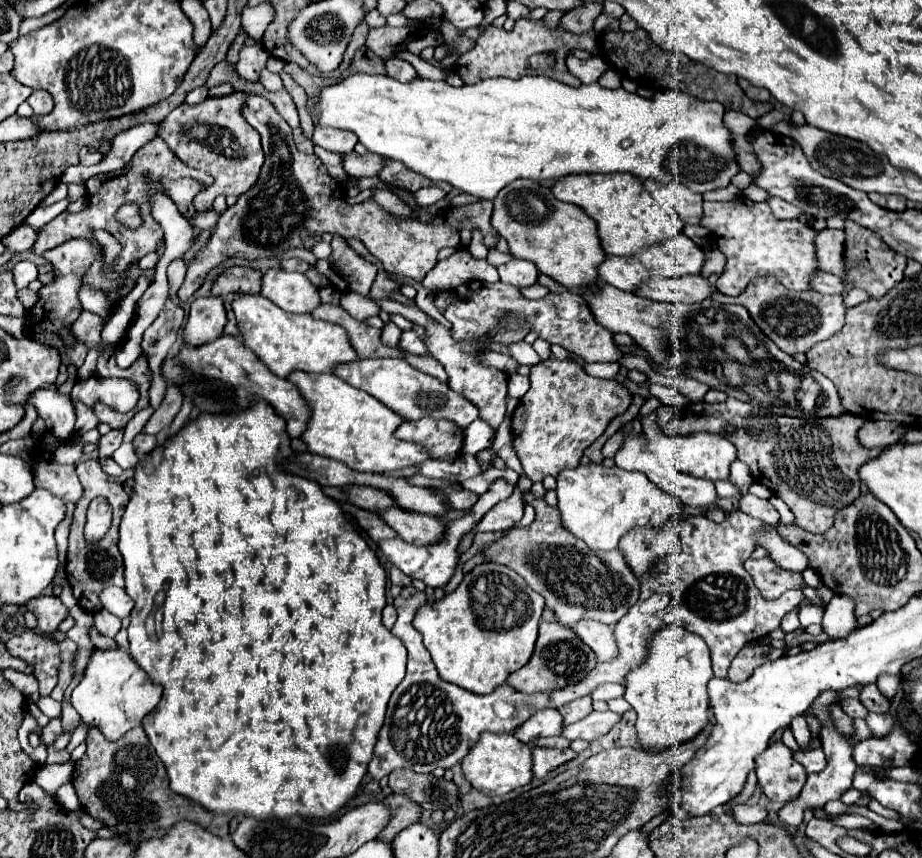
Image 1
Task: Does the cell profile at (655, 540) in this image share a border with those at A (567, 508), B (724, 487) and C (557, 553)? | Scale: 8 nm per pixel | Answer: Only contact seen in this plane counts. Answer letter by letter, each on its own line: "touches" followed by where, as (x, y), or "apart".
A: touches (645, 527)
B: apart
C: touches (627, 564)

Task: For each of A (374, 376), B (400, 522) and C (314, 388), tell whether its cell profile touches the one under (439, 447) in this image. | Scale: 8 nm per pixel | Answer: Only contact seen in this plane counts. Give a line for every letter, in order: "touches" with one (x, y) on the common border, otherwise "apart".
A: touches (442, 419)
B: apart
C: touches (422, 446)

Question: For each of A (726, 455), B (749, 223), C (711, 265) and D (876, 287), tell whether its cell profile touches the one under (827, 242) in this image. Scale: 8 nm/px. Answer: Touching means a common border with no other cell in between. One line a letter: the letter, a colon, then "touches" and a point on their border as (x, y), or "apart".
A: apart
B: touches (814, 251)
C: apart
D: touches (843, 253)

